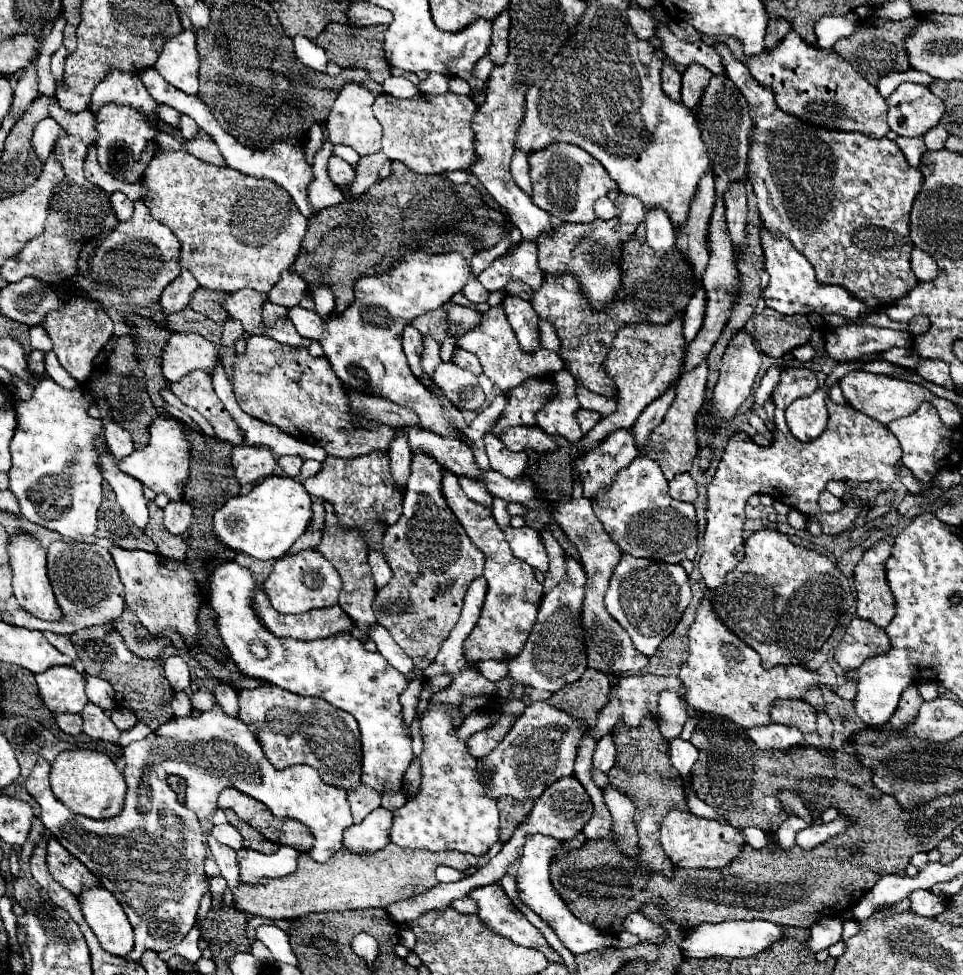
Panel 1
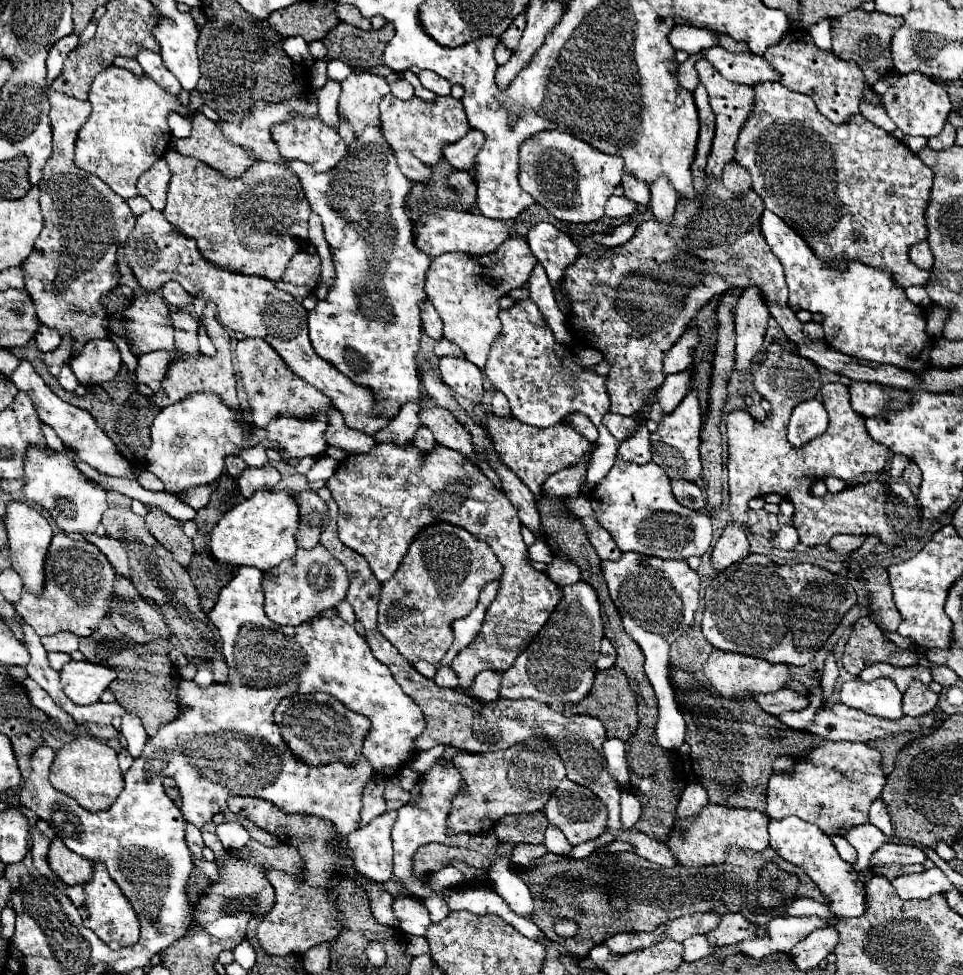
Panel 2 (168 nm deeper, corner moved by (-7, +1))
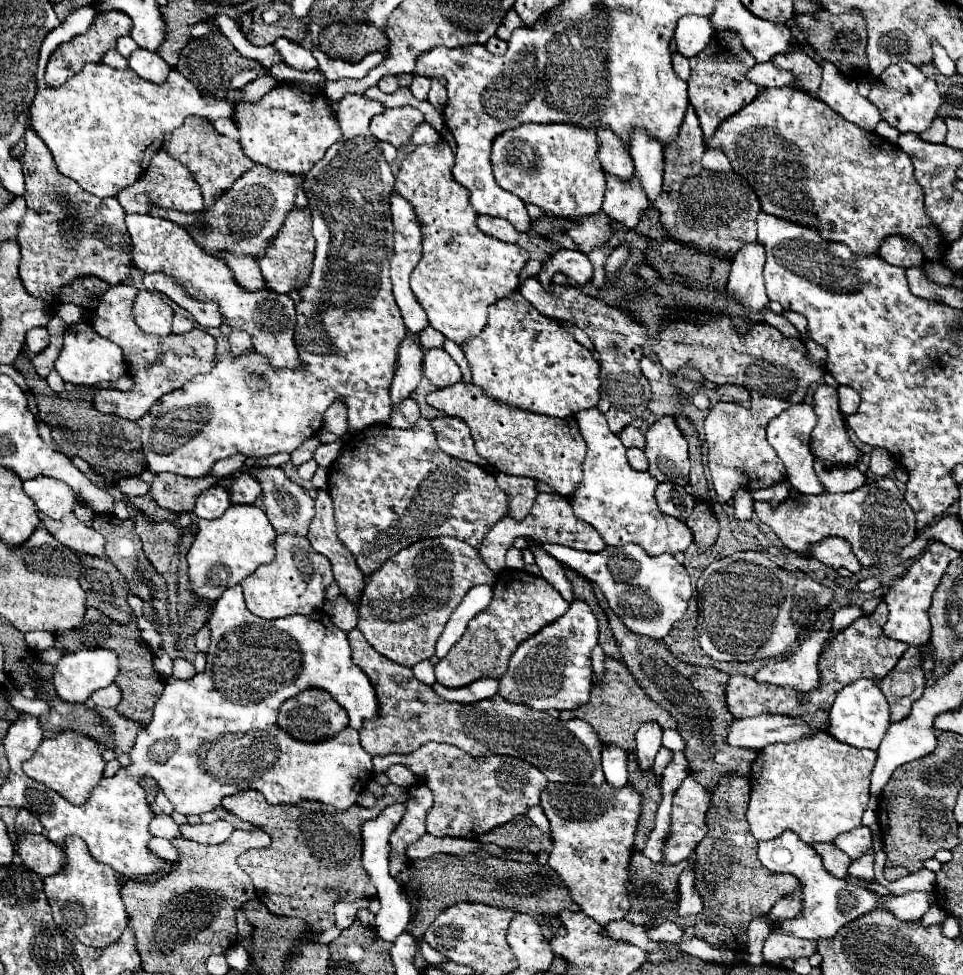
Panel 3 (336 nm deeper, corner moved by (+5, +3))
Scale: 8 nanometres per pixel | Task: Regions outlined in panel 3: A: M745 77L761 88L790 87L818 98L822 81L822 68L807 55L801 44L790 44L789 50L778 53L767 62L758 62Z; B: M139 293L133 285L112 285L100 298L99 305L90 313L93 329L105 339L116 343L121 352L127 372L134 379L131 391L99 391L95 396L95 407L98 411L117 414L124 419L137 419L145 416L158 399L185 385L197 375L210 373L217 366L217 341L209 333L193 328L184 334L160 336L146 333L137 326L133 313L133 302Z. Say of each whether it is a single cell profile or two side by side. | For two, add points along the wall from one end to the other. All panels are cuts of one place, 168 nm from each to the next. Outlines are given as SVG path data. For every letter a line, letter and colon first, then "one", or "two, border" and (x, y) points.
A: two, border (770, 62), (778, 68), (786, 70), (792, 76), (792, 85)
B: one

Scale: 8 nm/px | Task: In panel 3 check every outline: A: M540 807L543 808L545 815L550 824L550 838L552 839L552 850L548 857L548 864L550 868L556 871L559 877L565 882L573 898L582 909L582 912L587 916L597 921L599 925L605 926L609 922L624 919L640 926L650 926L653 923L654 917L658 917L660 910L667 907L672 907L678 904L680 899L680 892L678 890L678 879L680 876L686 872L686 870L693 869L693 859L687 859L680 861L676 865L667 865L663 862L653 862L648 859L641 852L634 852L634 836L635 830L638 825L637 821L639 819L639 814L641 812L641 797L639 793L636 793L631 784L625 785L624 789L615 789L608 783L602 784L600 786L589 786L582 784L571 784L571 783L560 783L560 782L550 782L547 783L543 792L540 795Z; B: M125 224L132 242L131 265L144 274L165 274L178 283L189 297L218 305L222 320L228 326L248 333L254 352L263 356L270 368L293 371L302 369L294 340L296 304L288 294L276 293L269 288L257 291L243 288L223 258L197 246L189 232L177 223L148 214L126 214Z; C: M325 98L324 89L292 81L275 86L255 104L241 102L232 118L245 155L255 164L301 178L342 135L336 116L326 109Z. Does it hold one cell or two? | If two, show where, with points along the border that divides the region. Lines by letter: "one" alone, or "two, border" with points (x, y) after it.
A: two, border (633, 851), (627, 861), (626, 893), (629, 897), (629, 908), (624, 914), (625, 917)
B: one
C: one

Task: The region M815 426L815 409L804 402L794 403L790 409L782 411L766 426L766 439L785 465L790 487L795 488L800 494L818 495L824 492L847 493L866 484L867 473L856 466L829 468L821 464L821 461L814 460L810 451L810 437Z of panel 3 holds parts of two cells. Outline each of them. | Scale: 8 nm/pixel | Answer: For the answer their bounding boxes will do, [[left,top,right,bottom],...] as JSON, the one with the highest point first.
[[766,402,826,495],[814,460,867,493]]

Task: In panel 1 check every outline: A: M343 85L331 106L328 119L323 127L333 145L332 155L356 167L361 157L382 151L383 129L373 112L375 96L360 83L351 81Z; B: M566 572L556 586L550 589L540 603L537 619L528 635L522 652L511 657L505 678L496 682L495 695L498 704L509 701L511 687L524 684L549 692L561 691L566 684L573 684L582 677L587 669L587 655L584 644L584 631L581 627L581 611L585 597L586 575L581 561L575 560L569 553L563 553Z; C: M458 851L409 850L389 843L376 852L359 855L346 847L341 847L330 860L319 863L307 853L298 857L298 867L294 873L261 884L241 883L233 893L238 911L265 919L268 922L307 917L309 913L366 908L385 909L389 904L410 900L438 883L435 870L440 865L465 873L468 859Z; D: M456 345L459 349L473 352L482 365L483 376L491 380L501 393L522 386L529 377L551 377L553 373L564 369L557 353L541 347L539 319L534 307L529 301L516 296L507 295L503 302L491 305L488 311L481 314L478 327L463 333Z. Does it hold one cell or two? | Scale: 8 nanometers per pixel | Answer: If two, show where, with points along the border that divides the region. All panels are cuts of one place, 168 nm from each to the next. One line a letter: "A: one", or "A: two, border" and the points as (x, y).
A: two, border (333, 146), (336, 144), (349, 145), (360, 157)
B: one
C: one
D: two, border (503, 302), (502, 311), (520, 347), (525, 351), (534, 351), (540, 347)

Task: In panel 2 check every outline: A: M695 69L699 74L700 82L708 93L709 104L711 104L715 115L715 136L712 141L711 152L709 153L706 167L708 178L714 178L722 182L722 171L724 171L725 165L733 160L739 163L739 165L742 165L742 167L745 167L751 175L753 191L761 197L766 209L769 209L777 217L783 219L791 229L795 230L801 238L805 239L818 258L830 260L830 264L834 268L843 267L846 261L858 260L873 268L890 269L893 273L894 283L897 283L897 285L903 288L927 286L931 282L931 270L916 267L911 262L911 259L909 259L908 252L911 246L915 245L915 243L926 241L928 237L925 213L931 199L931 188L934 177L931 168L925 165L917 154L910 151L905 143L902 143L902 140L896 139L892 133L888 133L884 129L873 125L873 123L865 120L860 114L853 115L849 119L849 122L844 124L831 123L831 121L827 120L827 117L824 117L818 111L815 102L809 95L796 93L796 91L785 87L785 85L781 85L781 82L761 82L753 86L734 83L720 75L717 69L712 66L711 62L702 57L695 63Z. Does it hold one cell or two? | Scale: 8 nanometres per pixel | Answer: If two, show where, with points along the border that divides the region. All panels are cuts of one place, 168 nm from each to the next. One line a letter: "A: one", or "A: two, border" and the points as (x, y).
A: two, border (752, 86), (755, 98), (751, 112), (744, 121), (736, 138), (732, 155), (734, 159)

